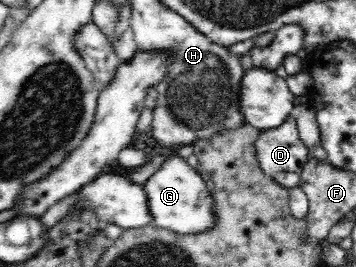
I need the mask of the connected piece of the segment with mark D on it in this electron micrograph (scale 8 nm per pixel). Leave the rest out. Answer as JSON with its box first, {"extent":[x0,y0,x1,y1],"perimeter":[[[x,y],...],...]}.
{"extent":[254,114,311,187],"perimeter":[[[293,114],[271,130],[260,130],[254,143],[258,164],[277,184],[297,187],[302,165],[311,156],[310,149],[297,132]]]}

